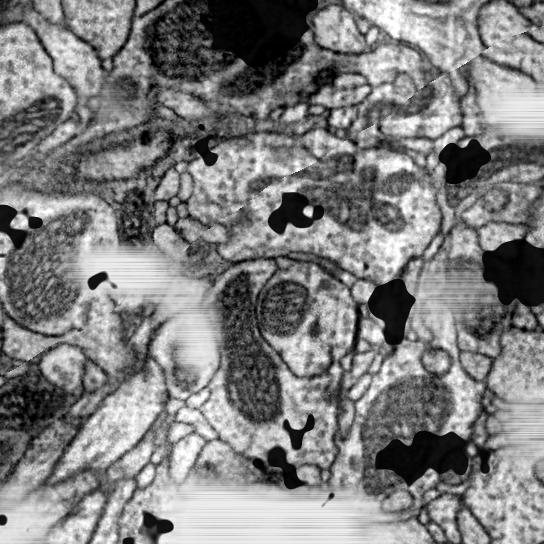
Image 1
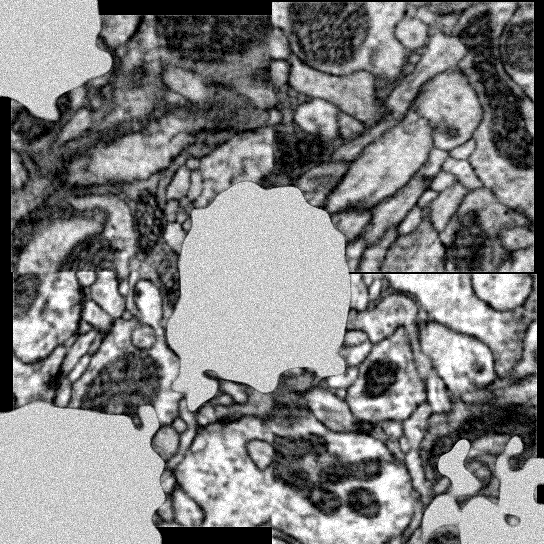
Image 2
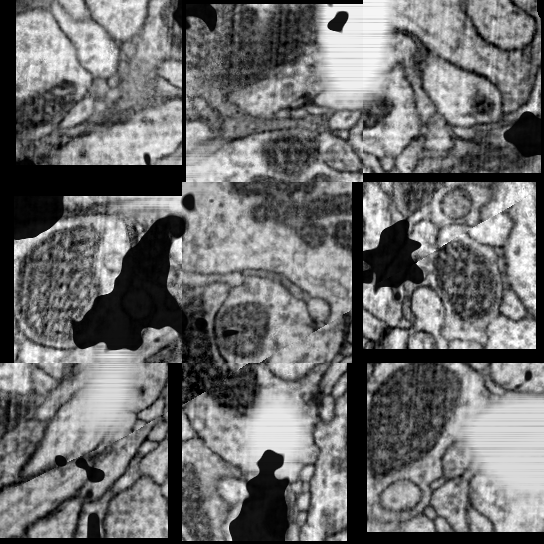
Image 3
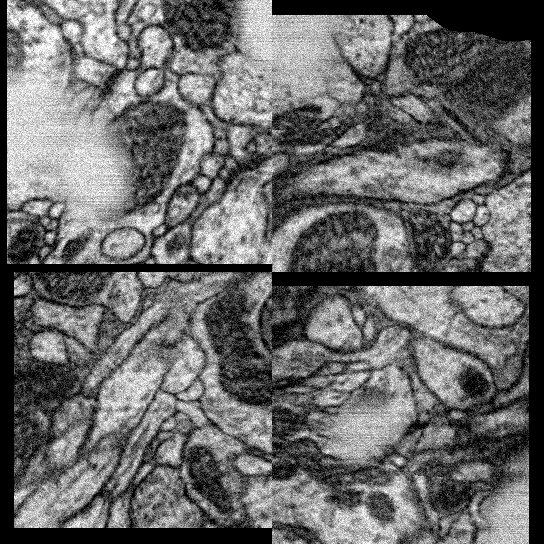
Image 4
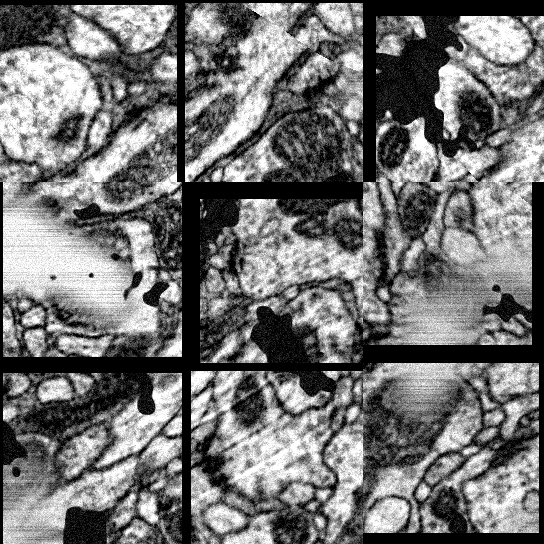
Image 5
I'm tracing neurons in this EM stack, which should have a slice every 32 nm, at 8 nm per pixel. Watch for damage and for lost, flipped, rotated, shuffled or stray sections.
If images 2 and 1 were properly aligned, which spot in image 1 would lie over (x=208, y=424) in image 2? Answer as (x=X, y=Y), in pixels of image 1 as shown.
(x=500, y=449)

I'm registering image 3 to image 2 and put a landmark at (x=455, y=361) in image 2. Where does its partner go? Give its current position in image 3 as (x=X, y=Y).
(x=462, y=99)

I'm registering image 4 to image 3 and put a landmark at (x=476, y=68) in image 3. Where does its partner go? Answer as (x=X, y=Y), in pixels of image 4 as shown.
(x=467, y=348)

